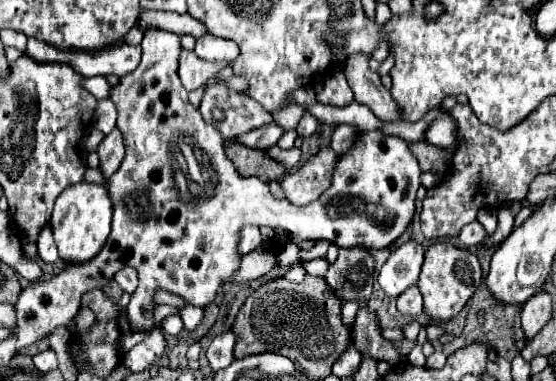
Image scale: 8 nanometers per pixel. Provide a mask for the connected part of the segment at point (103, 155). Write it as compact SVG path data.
M113 129L99 145L97 149L99 153L99 169L105 177L105 181L109 181L109 177L119 169L123 157L125 157L125 145L121 139L121 133L117 133L117 129Z

